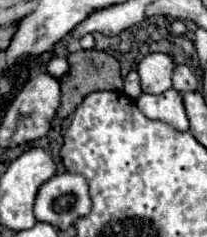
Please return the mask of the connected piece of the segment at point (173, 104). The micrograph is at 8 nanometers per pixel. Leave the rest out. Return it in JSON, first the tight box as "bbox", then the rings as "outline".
{"bbox":[135,89,189,131],"outline":[[[169,89],[161,95],[143,93],[143,95],[139,95],[139,99],[135,99],[135,103],[141,109],[141,113],[149,119],[165,121],[177,131],[187,131],[189,129],[183,99],[181,99],[179,91],[175,91],[175,89]]]}

